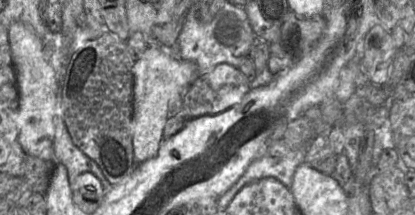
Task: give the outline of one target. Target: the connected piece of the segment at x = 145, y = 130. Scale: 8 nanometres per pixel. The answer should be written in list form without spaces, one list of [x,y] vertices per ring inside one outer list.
[[[149,45],[138,56],[133,66],[133,151],[136,162],[141,164],[154,158],[164,140],[164,129],[168,119],[173,116],[173,102],[182,100],[185,90],[199,76],[195,63],[171,57],[159,48]]]

